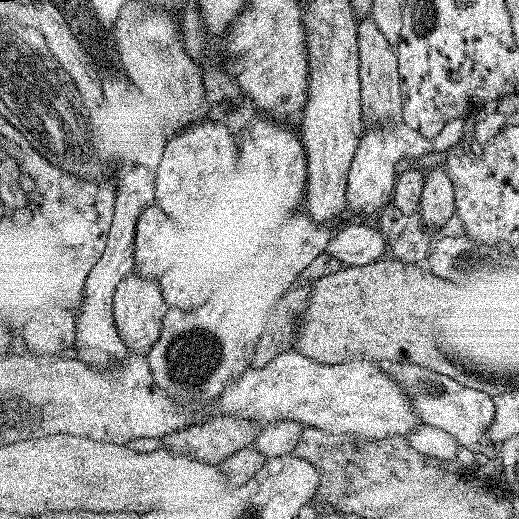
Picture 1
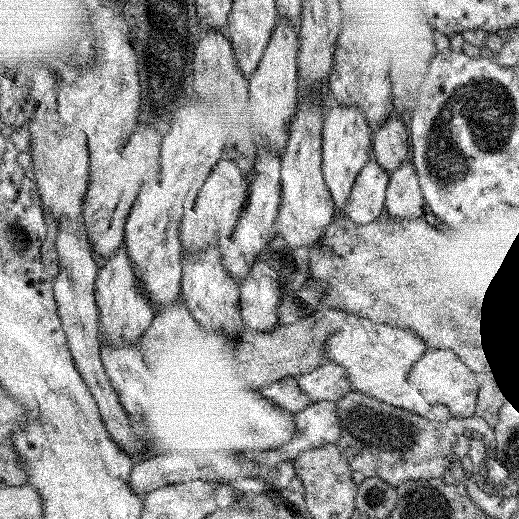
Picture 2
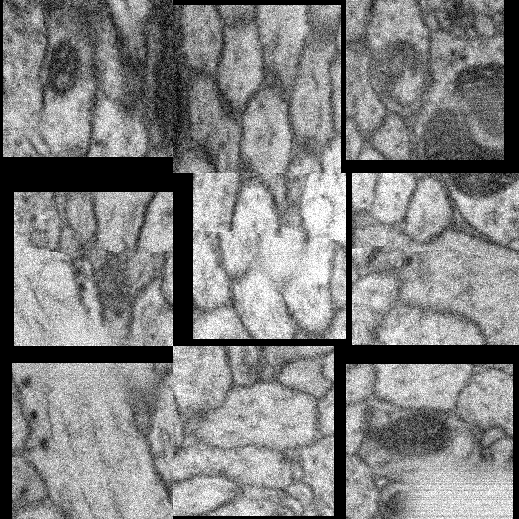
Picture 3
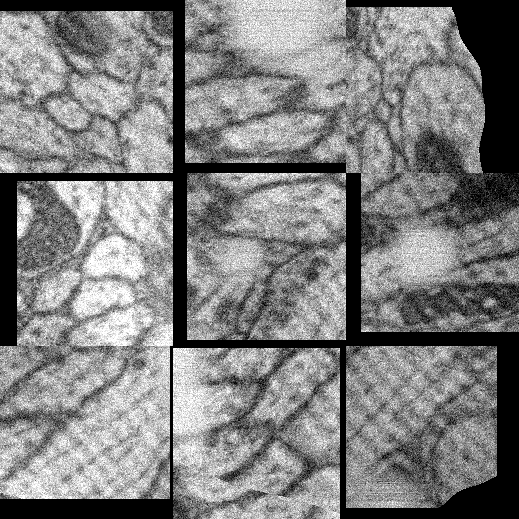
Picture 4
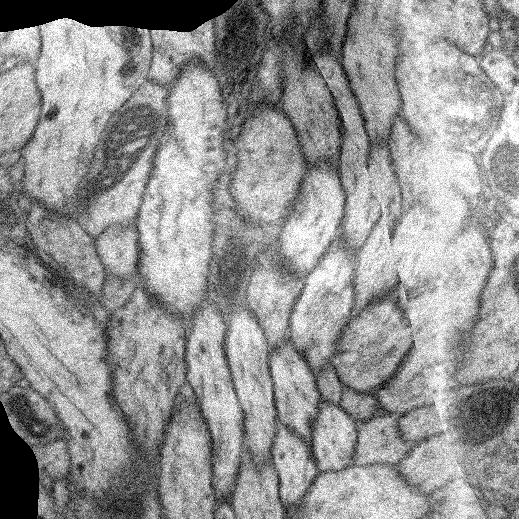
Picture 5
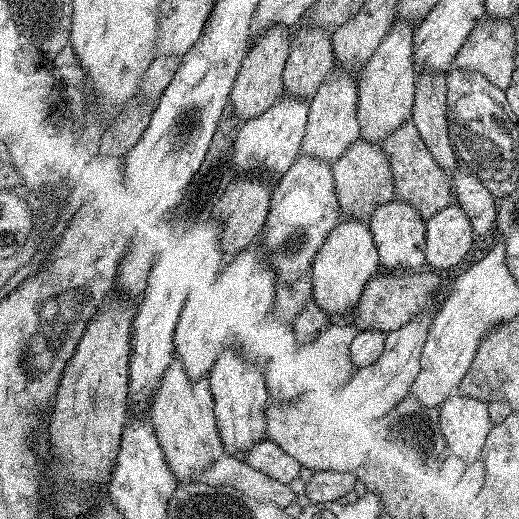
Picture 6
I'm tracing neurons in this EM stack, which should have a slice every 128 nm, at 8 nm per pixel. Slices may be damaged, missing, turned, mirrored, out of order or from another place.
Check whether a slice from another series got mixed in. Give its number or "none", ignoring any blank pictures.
none

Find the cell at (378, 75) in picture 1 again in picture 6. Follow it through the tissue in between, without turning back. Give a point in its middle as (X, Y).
(422, 184)

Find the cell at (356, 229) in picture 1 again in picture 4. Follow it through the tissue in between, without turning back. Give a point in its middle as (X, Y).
(94, 295)

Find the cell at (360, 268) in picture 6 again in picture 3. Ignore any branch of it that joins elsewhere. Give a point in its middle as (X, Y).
(334, 214)

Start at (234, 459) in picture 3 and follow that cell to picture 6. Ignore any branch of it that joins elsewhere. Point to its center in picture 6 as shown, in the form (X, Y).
(270, 459)

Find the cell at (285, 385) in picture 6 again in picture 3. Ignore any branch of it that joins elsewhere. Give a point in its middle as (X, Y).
(308, 296)

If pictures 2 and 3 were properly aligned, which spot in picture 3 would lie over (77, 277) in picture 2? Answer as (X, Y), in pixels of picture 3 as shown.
(118, 287)

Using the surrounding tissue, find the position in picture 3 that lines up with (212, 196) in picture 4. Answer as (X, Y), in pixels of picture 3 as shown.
(148, 208)

